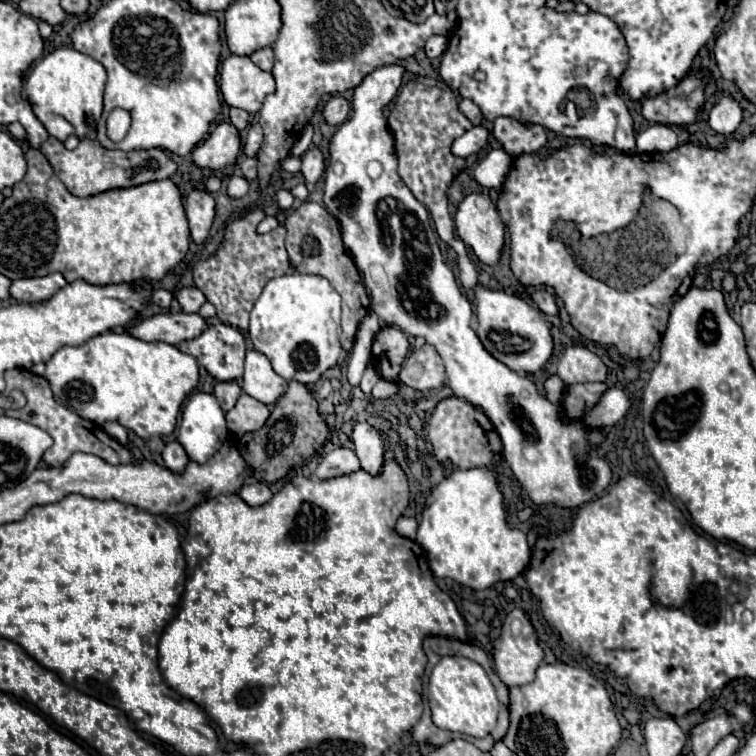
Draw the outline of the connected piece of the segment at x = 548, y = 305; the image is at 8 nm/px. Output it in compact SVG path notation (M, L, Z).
M536 291L532 295L534 303L540 307L540 311L544 311L546 315L558 315L558 305L556 305L556 299L548 293L548 291Z

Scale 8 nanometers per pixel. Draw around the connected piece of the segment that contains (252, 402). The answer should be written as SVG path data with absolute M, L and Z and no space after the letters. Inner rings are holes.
M242 393L238 403L226 413L228 431L236 437L242 437L244 433L260 429L266 423L268 415L270 415L270 411L264 403L260 403L258 399Z

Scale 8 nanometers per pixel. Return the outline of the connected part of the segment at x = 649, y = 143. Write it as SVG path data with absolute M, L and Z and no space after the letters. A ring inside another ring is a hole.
M650 125L642 133L636 135L636 151L650 153L650 151L670 151L674 149L676 133L668 125Z

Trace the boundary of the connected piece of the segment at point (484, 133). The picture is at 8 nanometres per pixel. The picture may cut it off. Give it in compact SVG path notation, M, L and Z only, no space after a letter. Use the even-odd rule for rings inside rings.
M472 127L470 131L466 131L462 137L458 137L452 143L452 153L458 157L468 157L472 153L478 153L482 147L486 147L488 143L488 129L484 127Z

